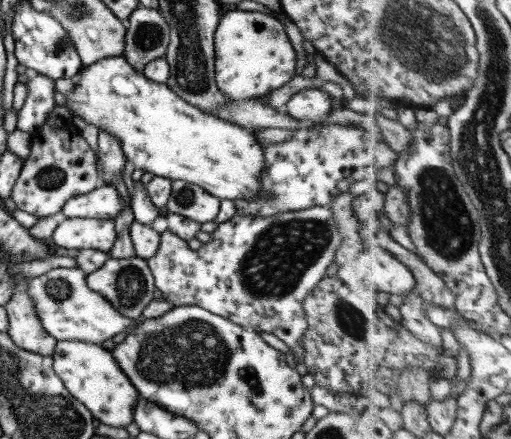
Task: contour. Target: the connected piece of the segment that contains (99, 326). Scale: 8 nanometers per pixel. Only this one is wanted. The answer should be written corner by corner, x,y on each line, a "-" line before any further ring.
53,268
35,276
27,283
27,294
33,300
35,315
41,327
57,341
81,340
99,345
141,320
120,316
103,296
87,288
85,273
79,268

